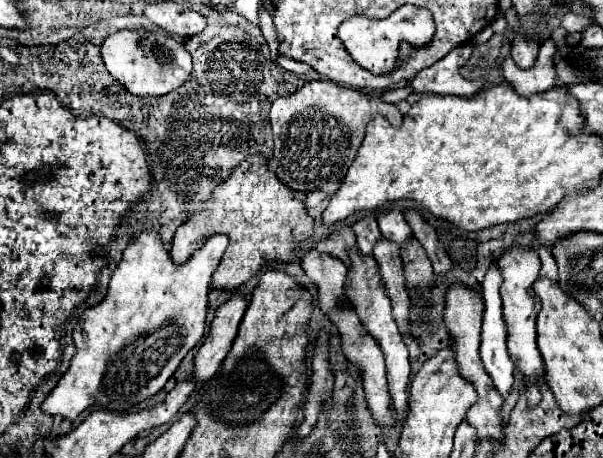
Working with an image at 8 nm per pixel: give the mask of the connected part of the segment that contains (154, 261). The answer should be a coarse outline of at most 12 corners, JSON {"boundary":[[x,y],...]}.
{"boundary":[[154,231],[124,249],[106,299],[40,409],[154,397],[204,335],[212,235],[174,267]]}

